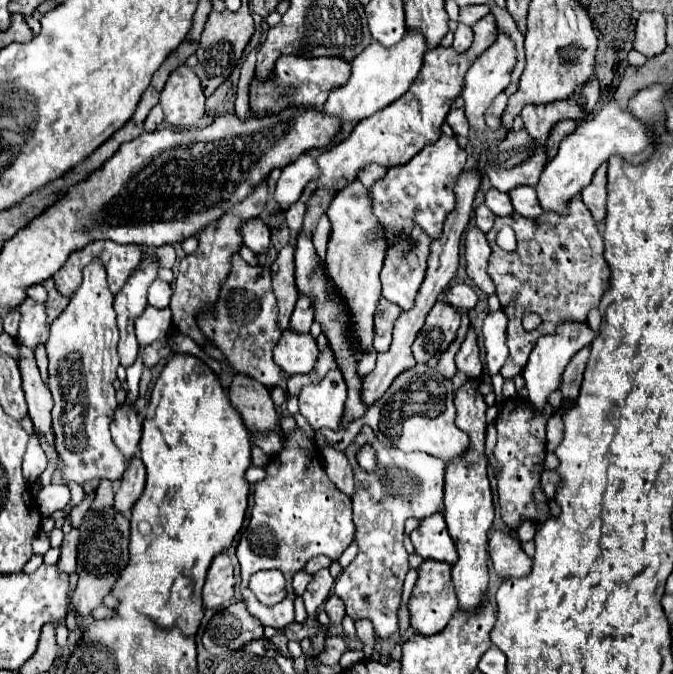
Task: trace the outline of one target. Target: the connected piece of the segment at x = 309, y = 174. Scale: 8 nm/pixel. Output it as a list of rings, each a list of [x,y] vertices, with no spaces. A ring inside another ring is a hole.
[[[303,154],[299,160],[291,162],[287,168],[283,168],[283,174],[275,186],[275,202],[279,210],[287,210],[291,204],[295,204],[303,192],[303,188],[319,176],[319,168],[315,168],[315,158],[309,154]]]

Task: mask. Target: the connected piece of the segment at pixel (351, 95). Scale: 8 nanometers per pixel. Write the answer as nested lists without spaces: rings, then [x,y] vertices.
[[[407,32],[403,40],[399,40],[399,44],[391,48],[383,48],[383,44],[379,42],[371,42],[369,48],[365,48],[351,62],[353,72],[351,72],[349,82],[341,88],[335,88],[329,94],[329,100],[325,102],[323,112],[337,116],[341,122],[345,120],[361,122],[363,118],[369,118],[377,110],[389,106],[393,100],[399,100],[409,90],[409,86],[413,84],[413,80],[417,78],[421,70],[423,54],[425,54],[423,36],[419,36],[417,32]]]

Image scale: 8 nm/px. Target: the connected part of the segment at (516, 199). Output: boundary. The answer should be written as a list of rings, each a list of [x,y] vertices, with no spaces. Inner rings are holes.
[[[519,186],[519,188],[513,188],[511,192],[507,192],[509,198],[511,198],[511,204],[513,204],[513,210],[519,212],[521,216],[527,216],[527,218],[533,218],[533,216],[539,216],[543,210],[539,208],[539,200],[537,200],[537,192],[535,188],[531,186]]]

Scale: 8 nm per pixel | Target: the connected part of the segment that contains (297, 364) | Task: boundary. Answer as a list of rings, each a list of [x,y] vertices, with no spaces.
[[[285,330],[275,346],[273,360],[287,374],[307,374],[313,370],[319,356],[317,342],[311,334]]]

